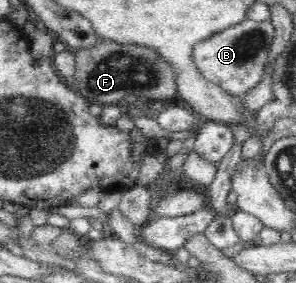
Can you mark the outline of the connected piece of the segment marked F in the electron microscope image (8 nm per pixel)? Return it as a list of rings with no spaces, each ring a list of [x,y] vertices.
[[[103,36],[96,38],[94,45],[73,51],[77,59],[75,80],[78,94],[89,99],[90,104],[98,108],[105,104],[120,104],[142,99],[148,102],[169,100],[178,97],[179,81],[173,63],[165,61],[155,47],[133,43],[119,43]]]

